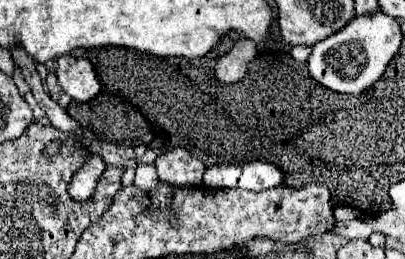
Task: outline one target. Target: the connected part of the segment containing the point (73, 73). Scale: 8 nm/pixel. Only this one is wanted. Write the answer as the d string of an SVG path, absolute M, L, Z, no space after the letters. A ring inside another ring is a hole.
M70 54L60 56L56 60L56 76L62 90L78 102L88 102L100 92L94 66L86 58L74 58Z

